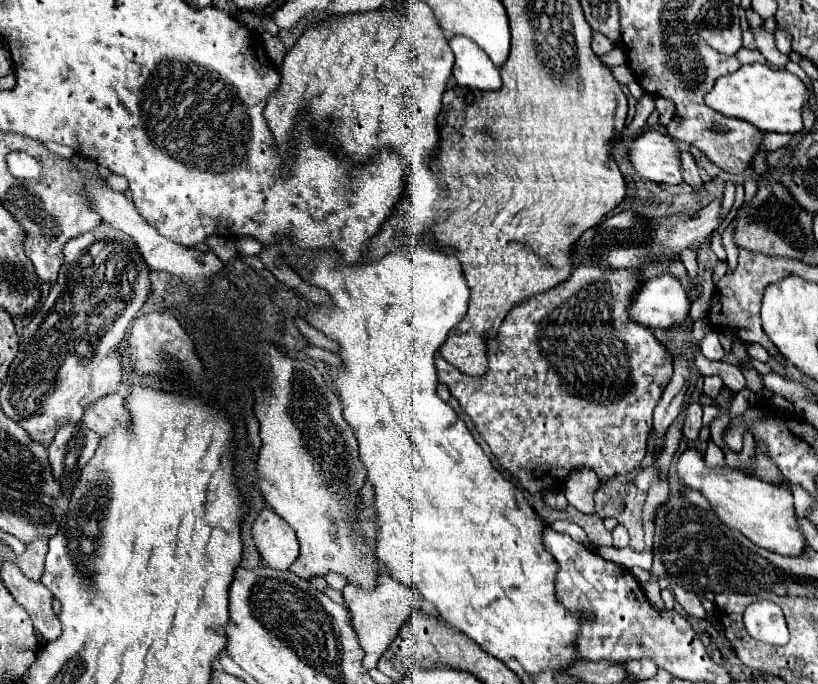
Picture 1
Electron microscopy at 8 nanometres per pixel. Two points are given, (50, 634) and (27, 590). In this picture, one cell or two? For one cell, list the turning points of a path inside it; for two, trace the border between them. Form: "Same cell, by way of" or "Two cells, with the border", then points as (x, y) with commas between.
Same cell, by way of (45, 631)

